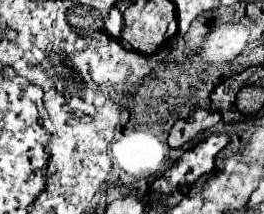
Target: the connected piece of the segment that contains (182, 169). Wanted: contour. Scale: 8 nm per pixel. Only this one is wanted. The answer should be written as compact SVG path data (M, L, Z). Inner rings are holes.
M210 135L198 145L188 149L160 179L154 181L152 189L160 193L174 193L188 183L194 183L204 173L214 169L216 155L230 143L228 135Z

